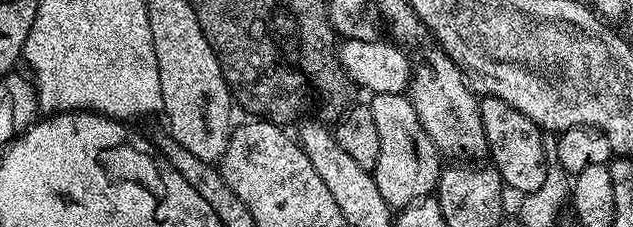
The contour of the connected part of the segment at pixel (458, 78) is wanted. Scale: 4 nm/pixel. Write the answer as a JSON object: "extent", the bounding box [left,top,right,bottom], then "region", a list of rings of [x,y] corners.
{"extent":[406,48,487,160],"region":[[[439,48],[424,54],[411,67],[410,81],[406,91],[426,128],[426,136],[436,145],[441,155],[452,160],[480,160],[487,155],[486,132],[482,128],[482,116],[477,95],[463,72],[453,64],[451,58]]]}

